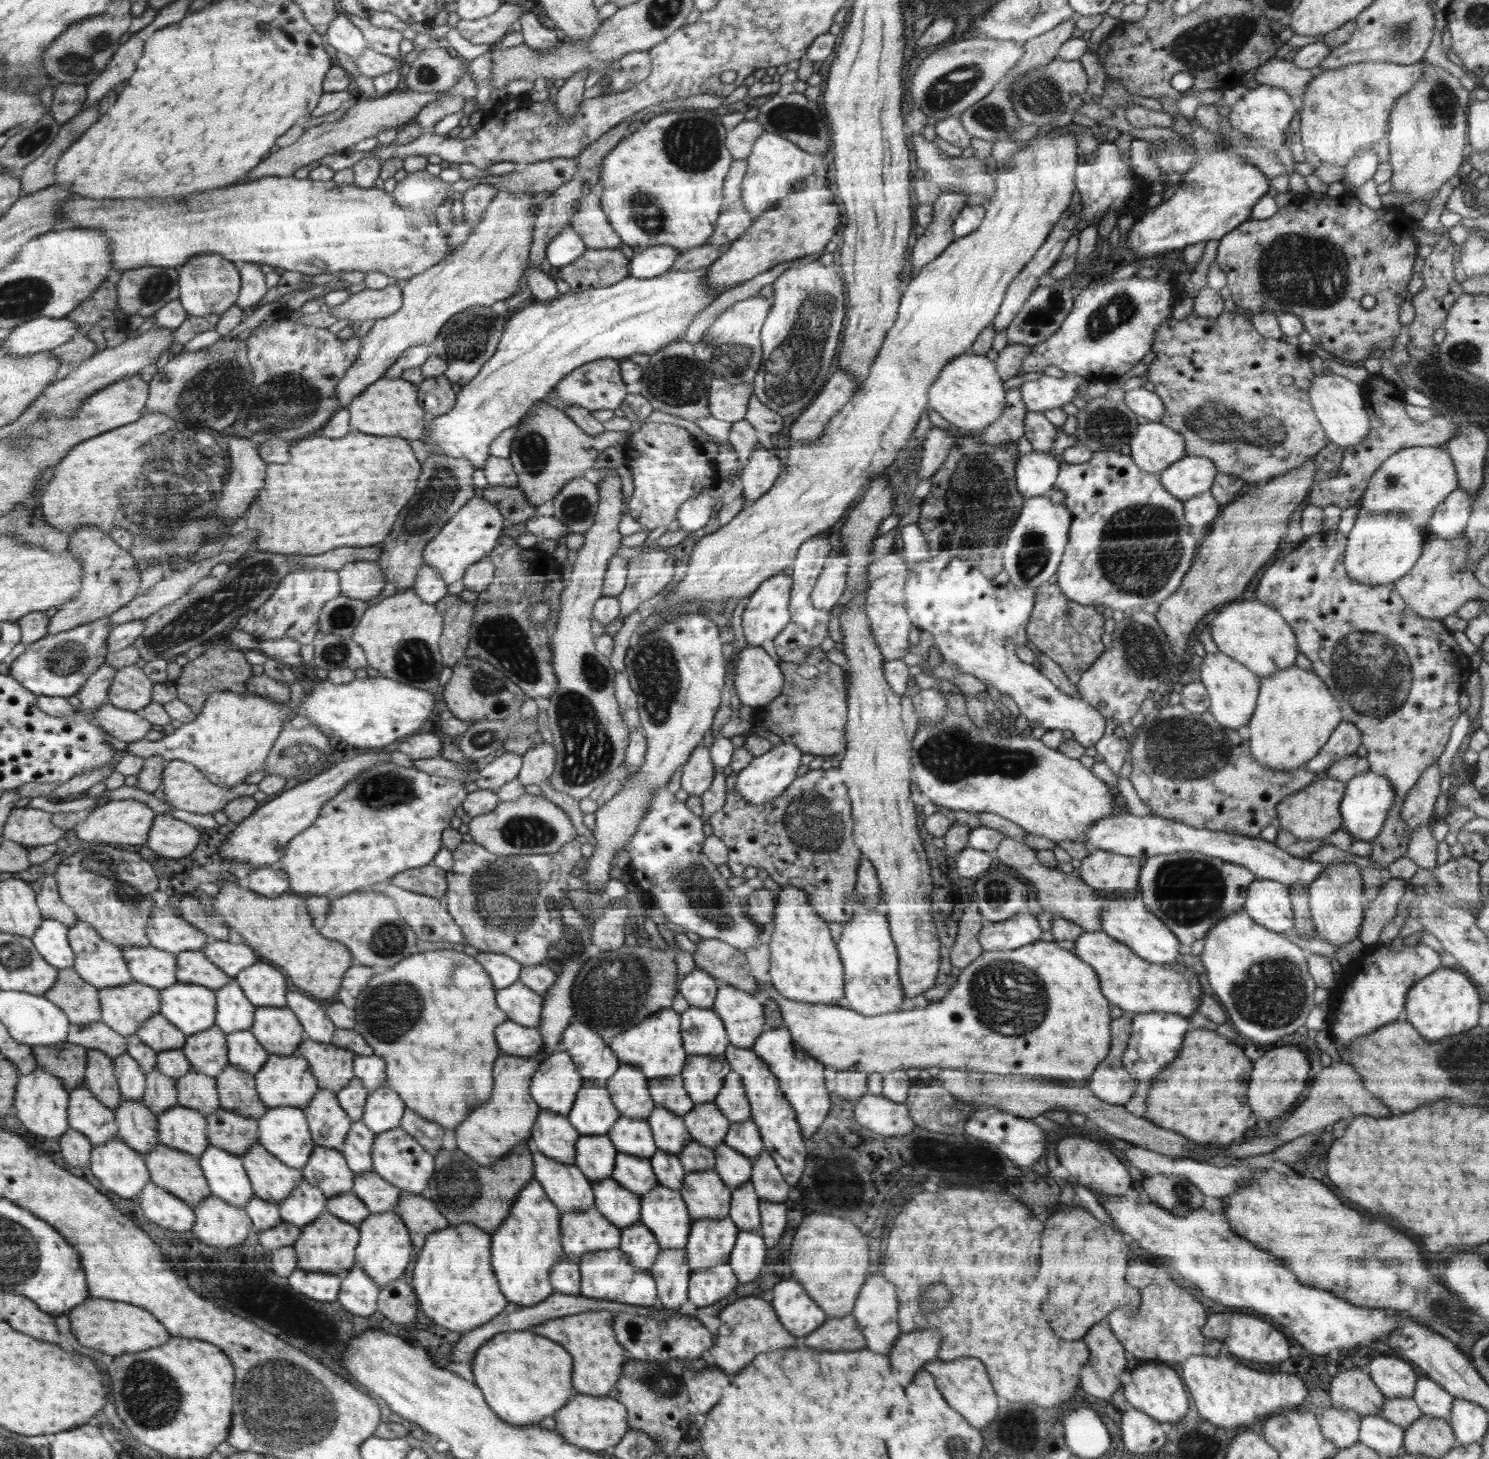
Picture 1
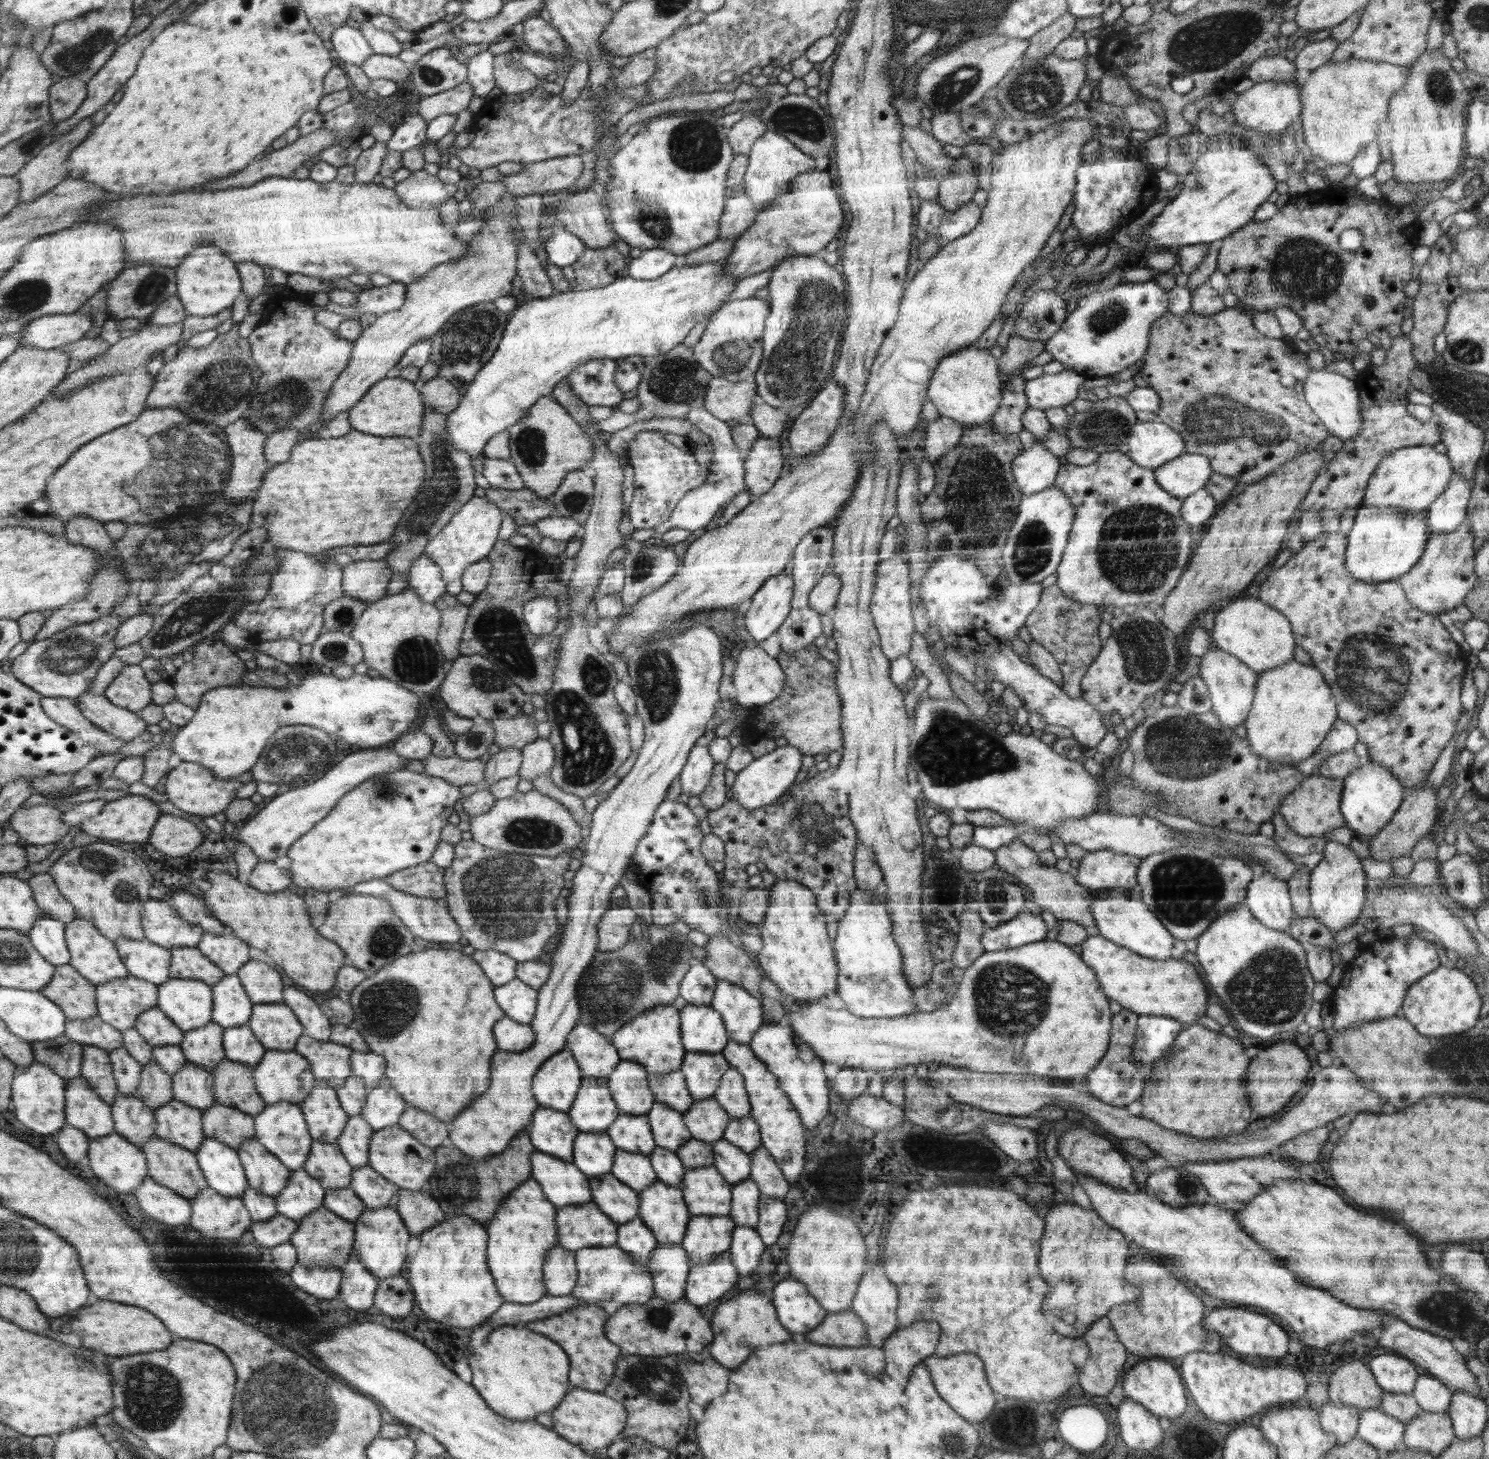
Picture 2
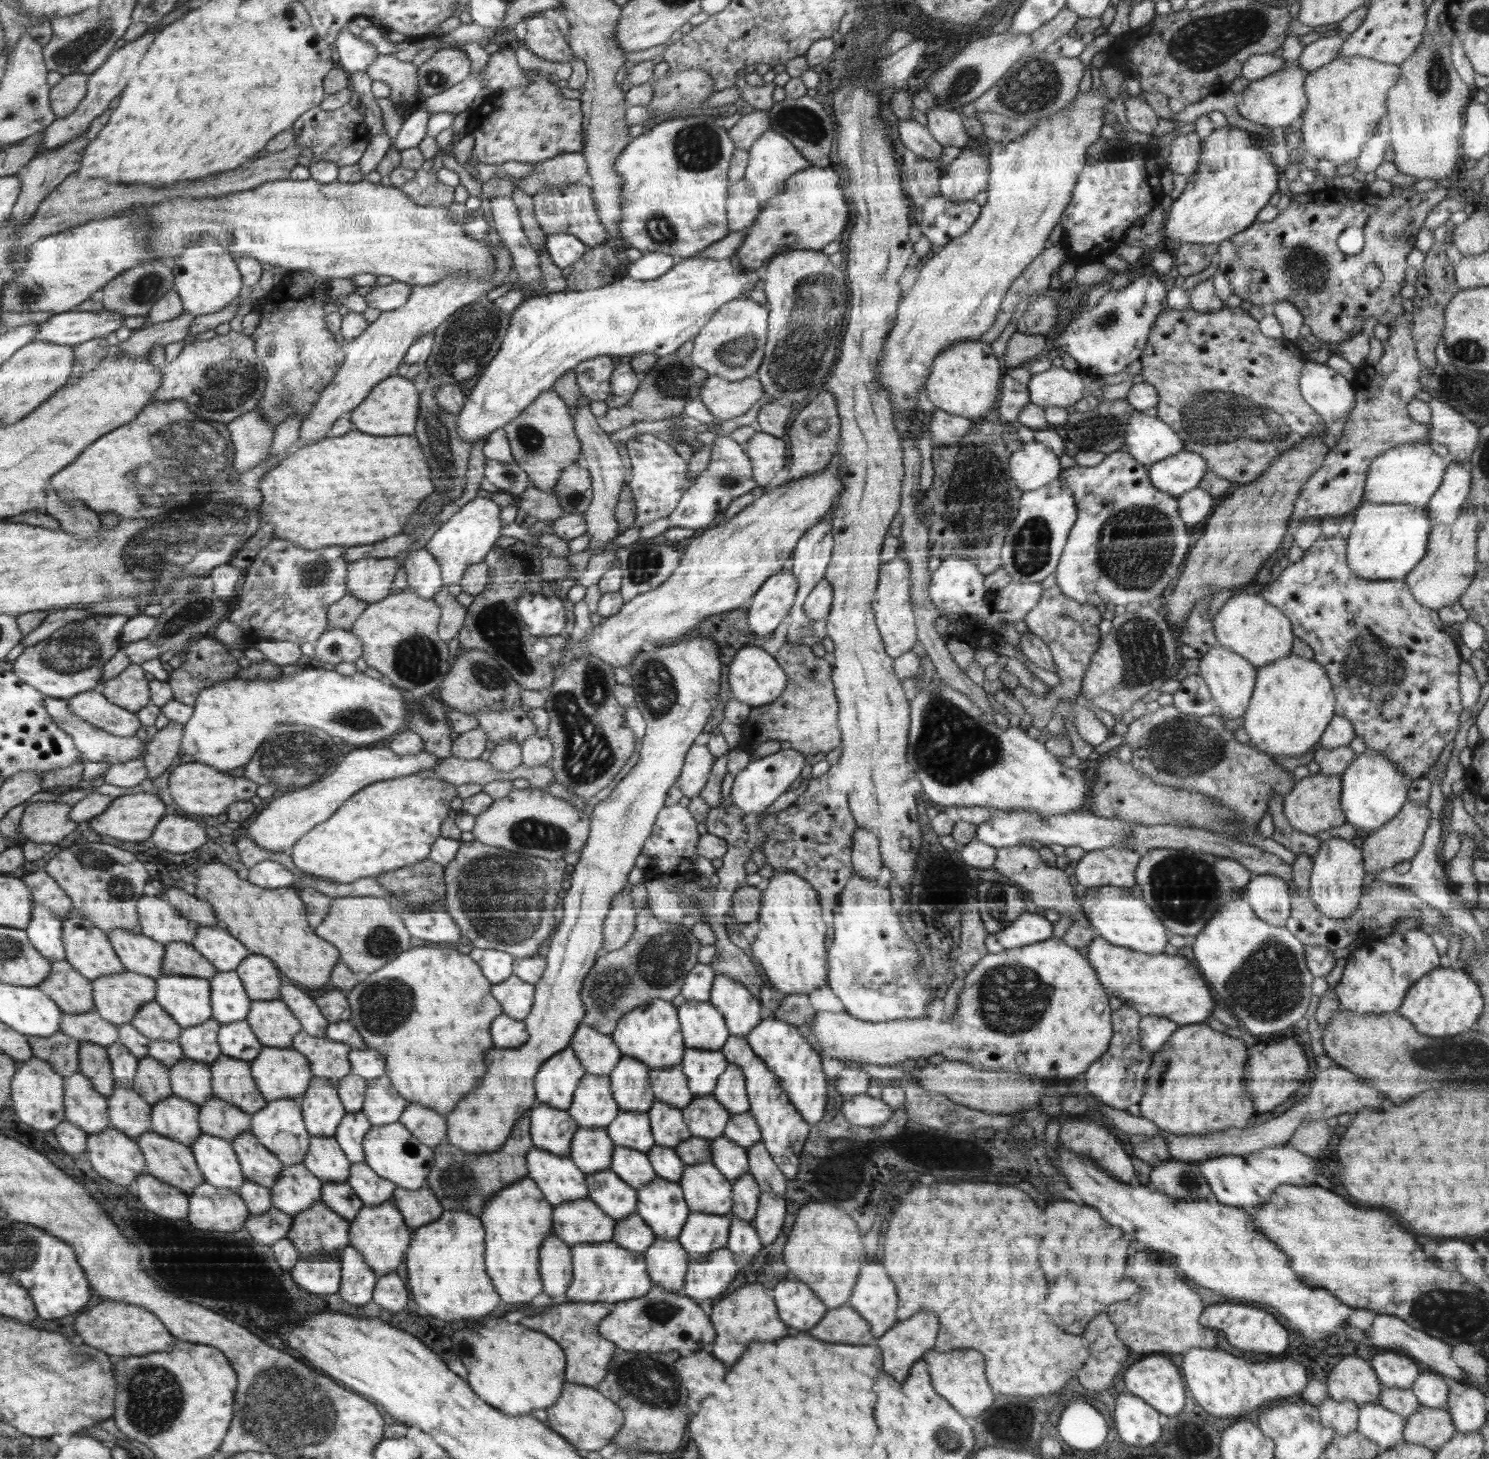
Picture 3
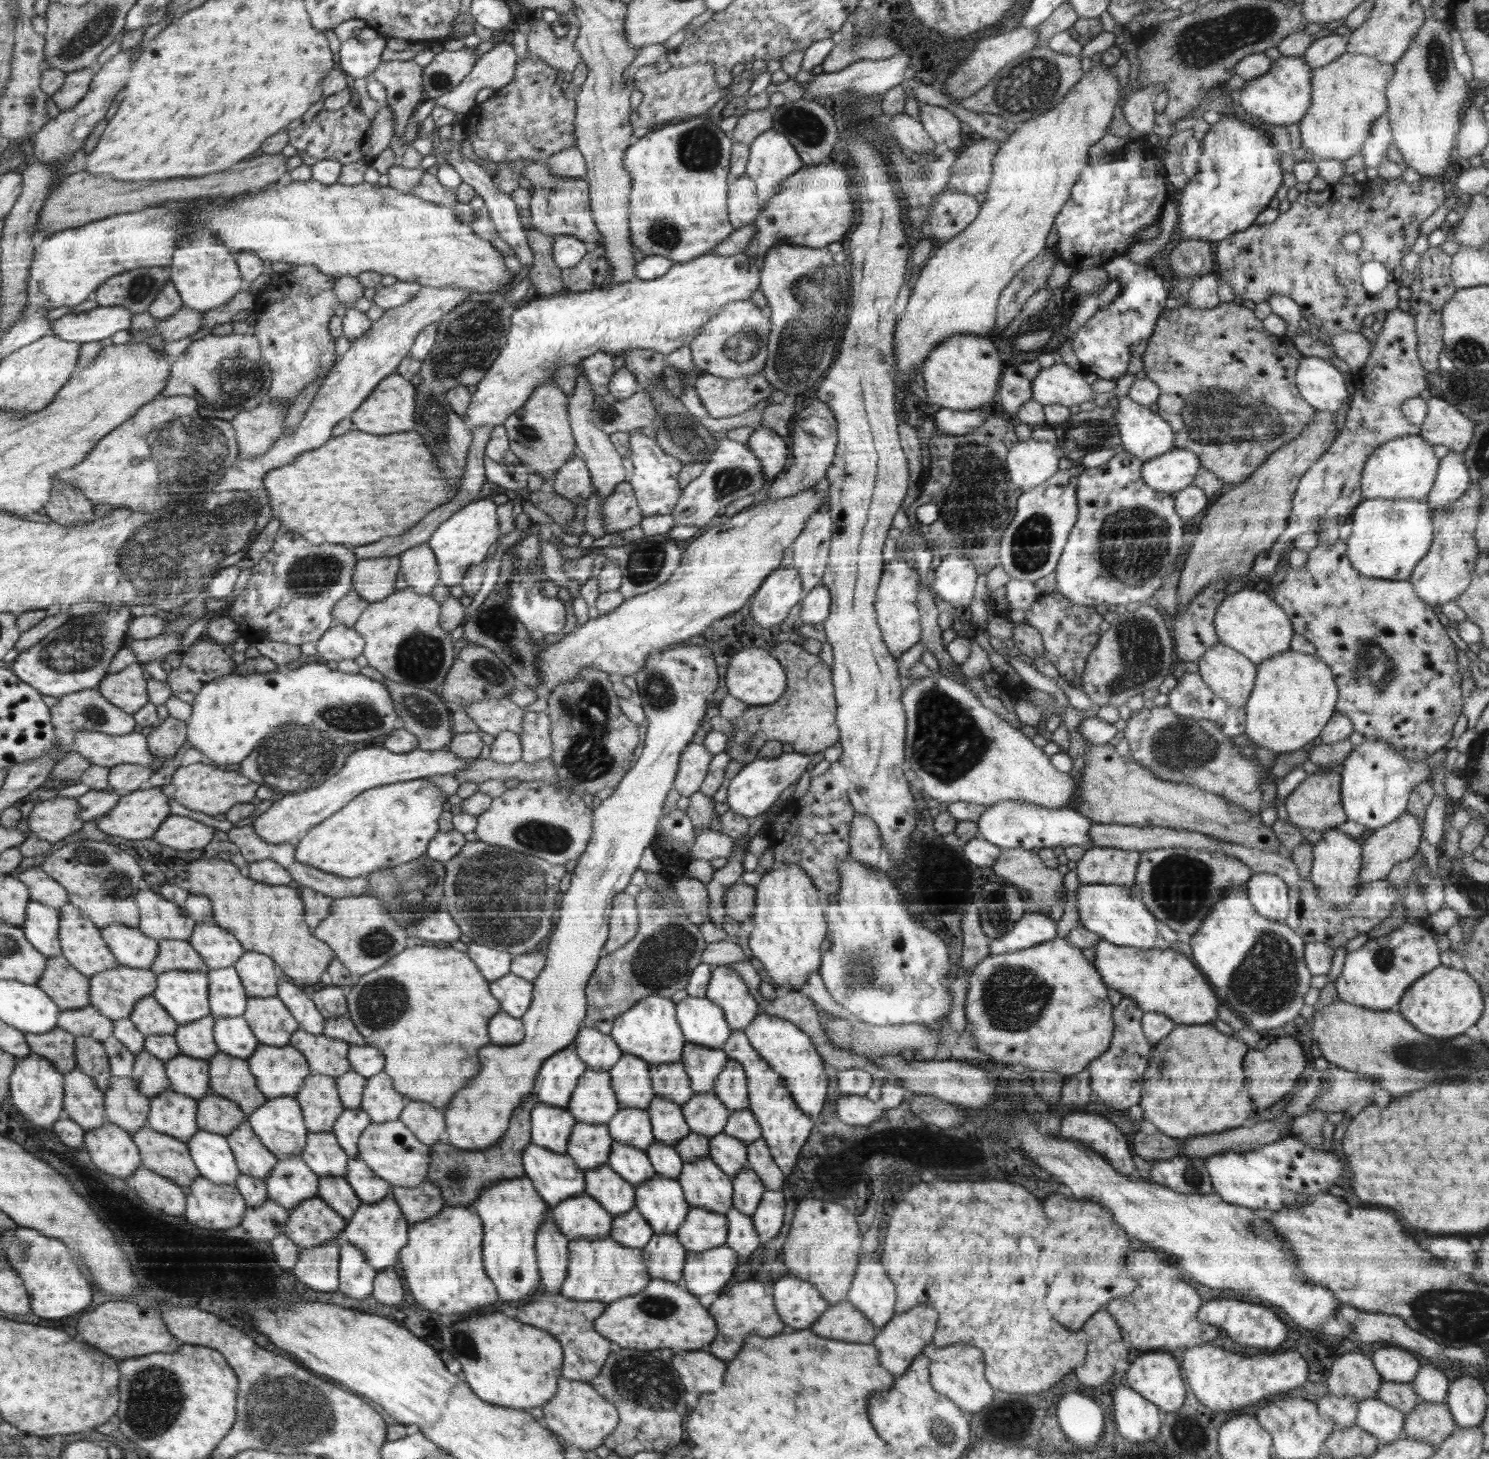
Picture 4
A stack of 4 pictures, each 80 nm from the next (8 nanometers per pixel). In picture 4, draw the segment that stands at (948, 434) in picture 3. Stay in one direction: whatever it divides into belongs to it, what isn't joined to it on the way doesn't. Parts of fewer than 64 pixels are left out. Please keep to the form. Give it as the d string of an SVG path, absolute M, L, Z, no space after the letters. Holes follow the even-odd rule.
M941 408L934 418L934 426L938 432L950 436L963 436L980 427L991 415L985 410L950 410Z

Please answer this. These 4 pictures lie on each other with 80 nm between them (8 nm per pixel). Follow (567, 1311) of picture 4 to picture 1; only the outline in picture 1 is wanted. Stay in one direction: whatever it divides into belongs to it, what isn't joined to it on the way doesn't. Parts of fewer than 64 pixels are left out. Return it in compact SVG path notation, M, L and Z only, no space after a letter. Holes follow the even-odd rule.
M606 1310L586 1311L549 1320L530 1328L532 1332L552 1338L560 1346L568 1346L576 1354L576 1378L574 1386L578 1393L592 1396L606 1396L622 1374L624 1362L631 1358L630 1352L617 1340L614 1329L614 1315Z

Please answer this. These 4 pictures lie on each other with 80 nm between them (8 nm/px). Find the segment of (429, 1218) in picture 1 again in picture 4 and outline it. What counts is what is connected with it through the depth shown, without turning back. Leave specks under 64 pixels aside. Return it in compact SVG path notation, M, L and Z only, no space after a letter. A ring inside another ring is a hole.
M430 1182L412 1188L392 1186L390 1195L399 1203L399 1206L410 1225L426 1221L427 1218L436 1216L440 1210L445 1207L445 1200L441 1194L440 1187Z

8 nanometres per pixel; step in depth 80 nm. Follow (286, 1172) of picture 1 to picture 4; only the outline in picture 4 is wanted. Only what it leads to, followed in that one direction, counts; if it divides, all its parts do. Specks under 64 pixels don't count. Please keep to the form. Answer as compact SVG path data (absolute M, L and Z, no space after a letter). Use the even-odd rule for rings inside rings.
M244 1121L225 1137L234 1151L242 1175L250 1175L265 1182L265 1178L274 1170L278 1156L263 1146L252 1130L250 1122Z

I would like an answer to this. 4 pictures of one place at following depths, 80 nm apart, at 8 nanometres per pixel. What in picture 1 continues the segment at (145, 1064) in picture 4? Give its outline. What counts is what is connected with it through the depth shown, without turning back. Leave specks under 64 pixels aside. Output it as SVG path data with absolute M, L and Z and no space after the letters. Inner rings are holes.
M158 1068L145 1073L145 1091L141 1098L144 1106L156 1116L177 1104L176 1080L162 1074Z

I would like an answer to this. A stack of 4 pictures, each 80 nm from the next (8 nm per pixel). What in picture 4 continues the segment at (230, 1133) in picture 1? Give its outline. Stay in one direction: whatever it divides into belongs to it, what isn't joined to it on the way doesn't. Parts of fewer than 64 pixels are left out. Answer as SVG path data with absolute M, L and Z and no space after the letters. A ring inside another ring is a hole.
M212 1091L198 1100L199 1130L226 1136L246 1120L247 1115L237 1103Z

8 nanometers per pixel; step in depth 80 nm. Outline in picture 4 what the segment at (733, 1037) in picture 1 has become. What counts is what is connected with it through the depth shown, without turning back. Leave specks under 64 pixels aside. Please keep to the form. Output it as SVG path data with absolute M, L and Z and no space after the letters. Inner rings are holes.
M730 965L712 966L706 999L718 1004L732 1032L742 1031L755 1020L758 1002L750 988Z

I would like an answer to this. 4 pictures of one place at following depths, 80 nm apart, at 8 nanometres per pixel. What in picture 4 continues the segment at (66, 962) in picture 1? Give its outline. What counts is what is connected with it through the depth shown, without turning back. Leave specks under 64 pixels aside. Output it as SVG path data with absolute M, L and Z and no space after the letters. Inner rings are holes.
M33 901L28 908L28 920L23 930L28 940L50 958L63 954L61 910Z

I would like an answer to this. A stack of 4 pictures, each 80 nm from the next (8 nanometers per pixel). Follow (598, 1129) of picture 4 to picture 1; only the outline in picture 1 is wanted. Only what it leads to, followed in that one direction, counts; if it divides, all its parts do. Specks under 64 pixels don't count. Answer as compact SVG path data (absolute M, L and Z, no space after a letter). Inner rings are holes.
M580 1135L575 1165L589 1180L610 1178L618 1150L606 1135Z

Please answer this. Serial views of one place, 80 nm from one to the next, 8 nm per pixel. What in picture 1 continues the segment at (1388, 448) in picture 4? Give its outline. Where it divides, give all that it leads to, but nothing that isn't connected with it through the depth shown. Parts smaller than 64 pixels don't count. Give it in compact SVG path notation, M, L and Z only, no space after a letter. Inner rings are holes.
M1413 446L1400 450L1396 454L1392 454L1379 468L1369 480L1367 489L1364 491L1361 498L1360 508L1368 513L1380 514L1388 513L1395 515L1404 515L1412 522L1412 526L1420 528L1420 531L1425 532L1425 539L1431 539L1433 535L1429 535L1429 518L1432 518L1432 513L1435 508L1449 494L1459 486L1459 480L1453 464L1452 458L1447 450L1440 450L1438 447L1432 446Z

